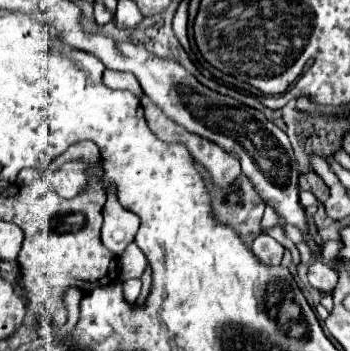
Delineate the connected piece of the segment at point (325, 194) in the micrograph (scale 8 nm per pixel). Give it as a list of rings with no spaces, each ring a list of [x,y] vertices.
[[[307,172],[307,174],[303,174],[303,176],[299,178],[299,188],[301,188],[301,190],[309,190],[309,192],[313,192],[315,198],[317,198],[321,204],[329,198],[329,188],[327,188],[327,184],[325,184],[315,172]]]

